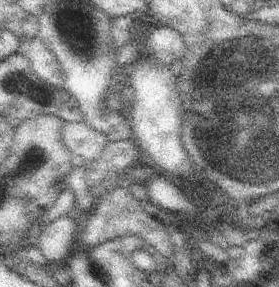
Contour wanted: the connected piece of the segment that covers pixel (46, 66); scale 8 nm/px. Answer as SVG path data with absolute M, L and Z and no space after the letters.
M19 33L19 53L29 59L33 71L43 79L47 81L49 85L61 89L65 79L63 79L63 71L61 71L61 65L57 61L57 57L51 53L51 49L47 49L43 45L43 41L39 41L37 37L35 39L27 39L23 33Z

